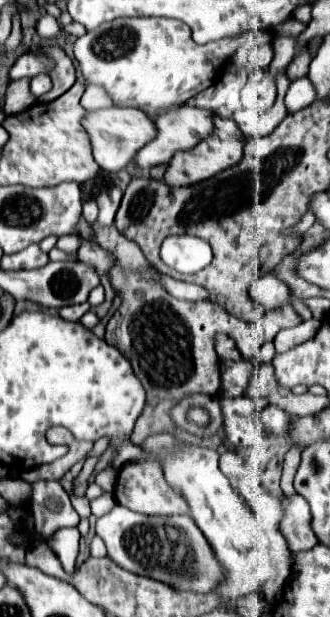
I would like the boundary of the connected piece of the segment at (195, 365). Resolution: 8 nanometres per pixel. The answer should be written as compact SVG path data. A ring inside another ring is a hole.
M91 224L93 240L115 254L117 264L109 272L111 286L123 294L121 308L113 314L107 324L107 342L121 350L133 364L135 376L141 380L147 402L141 416L135 422L131 442L139 444L151 434L167 432L169 428L169 410L189 392L219 392L219 358L215 352L215 336L227 334L237 344L257 344L257 352L265 342L273 342L279 330L293 328L303 320L299 316L281 316L271 318L273 312L267 312L257 322L245 322L215 302L185 302L173 298L167 290L157 288L139 278L137 270L147 268L147 260L131 240L125 240L115 226Z

